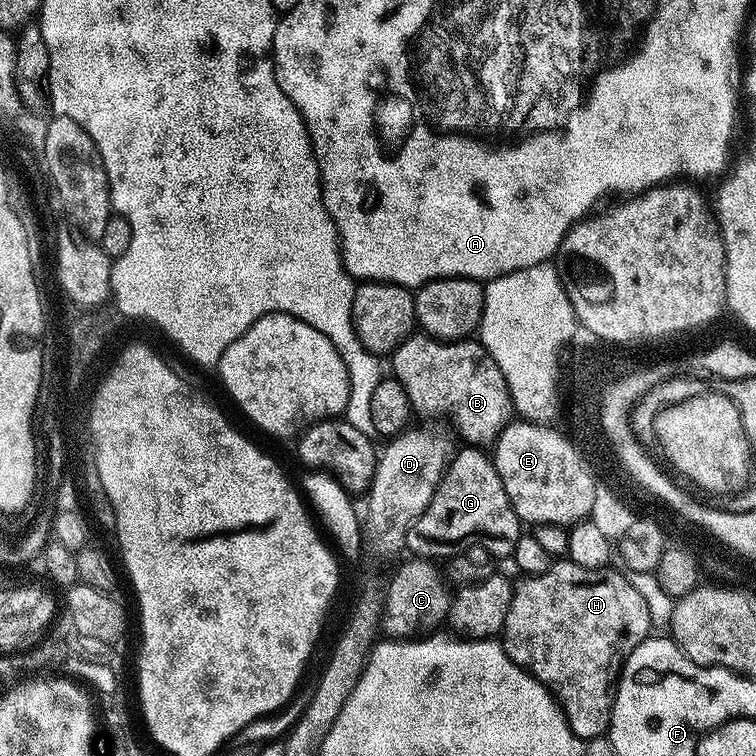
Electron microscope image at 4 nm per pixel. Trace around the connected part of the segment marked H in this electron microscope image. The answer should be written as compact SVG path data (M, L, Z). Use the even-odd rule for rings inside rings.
M560 558L550 566L550 570L546 570L542 574L524 576L520 578L520 581L517 579L512 590L512 597L510 598L510 610L506 610L506 622L504 623L504 631L502 633L502 651L519 668L525 668L535 680L542 682L542 686L548 688L552 697L559 702L560 709L564 712L564 717L570 726L570 730L574 730L577 738L585 742L607 733L610 726L610 718L612 717L612 703L616 697L616 682L620 678L620 672L624 669L624 663L628 661L628 656L635 648L642 641L648 639L654 628L650 618L650 610L646 610L646 601L640 597L638 590L634 590L634 586L630 586L627 575L623 571L620 571L621 573L612 571L611 567L587 568L586 566L578 566L573 560Z

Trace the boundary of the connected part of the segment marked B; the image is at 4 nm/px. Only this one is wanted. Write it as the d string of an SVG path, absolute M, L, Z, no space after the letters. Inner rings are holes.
M413 334L391 353L391 360L391 375L406 390L413 413L417 417L441 416L449 420L465 445L495 445L505 426L513 423L514 409L506 378L502 378L502 370L498 370L483 344L475 339L445 342L427 334Z

